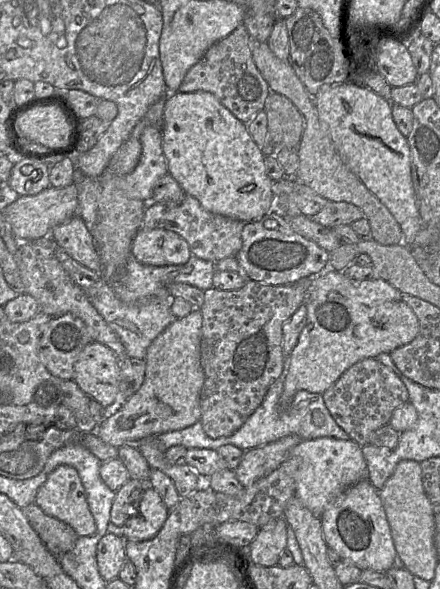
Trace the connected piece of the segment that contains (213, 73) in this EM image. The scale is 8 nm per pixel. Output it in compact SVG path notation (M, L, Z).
M243 25L238 26L229 36L211 46L204 56L187 72L177 92L190 93L206 91L214 94L237 119L248 125L252 118L263 111L270 95L270 88L252 58L252 38Z

